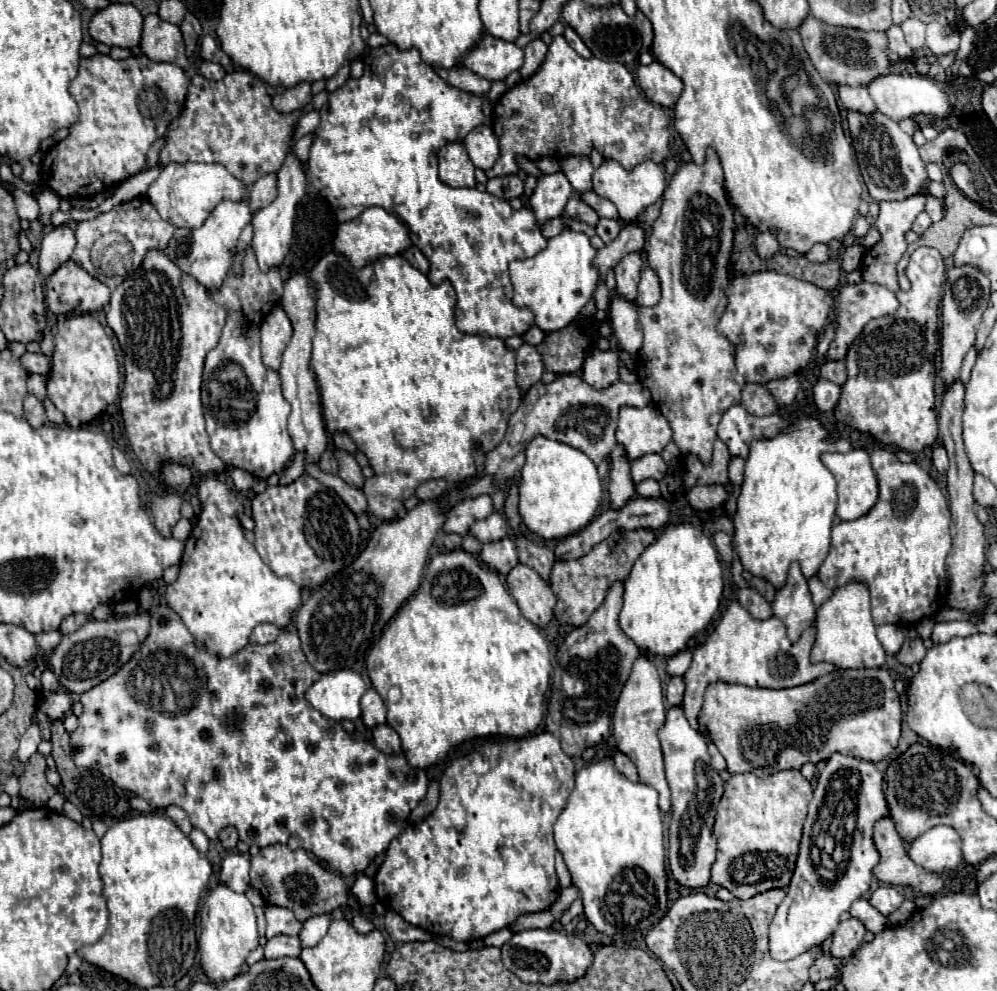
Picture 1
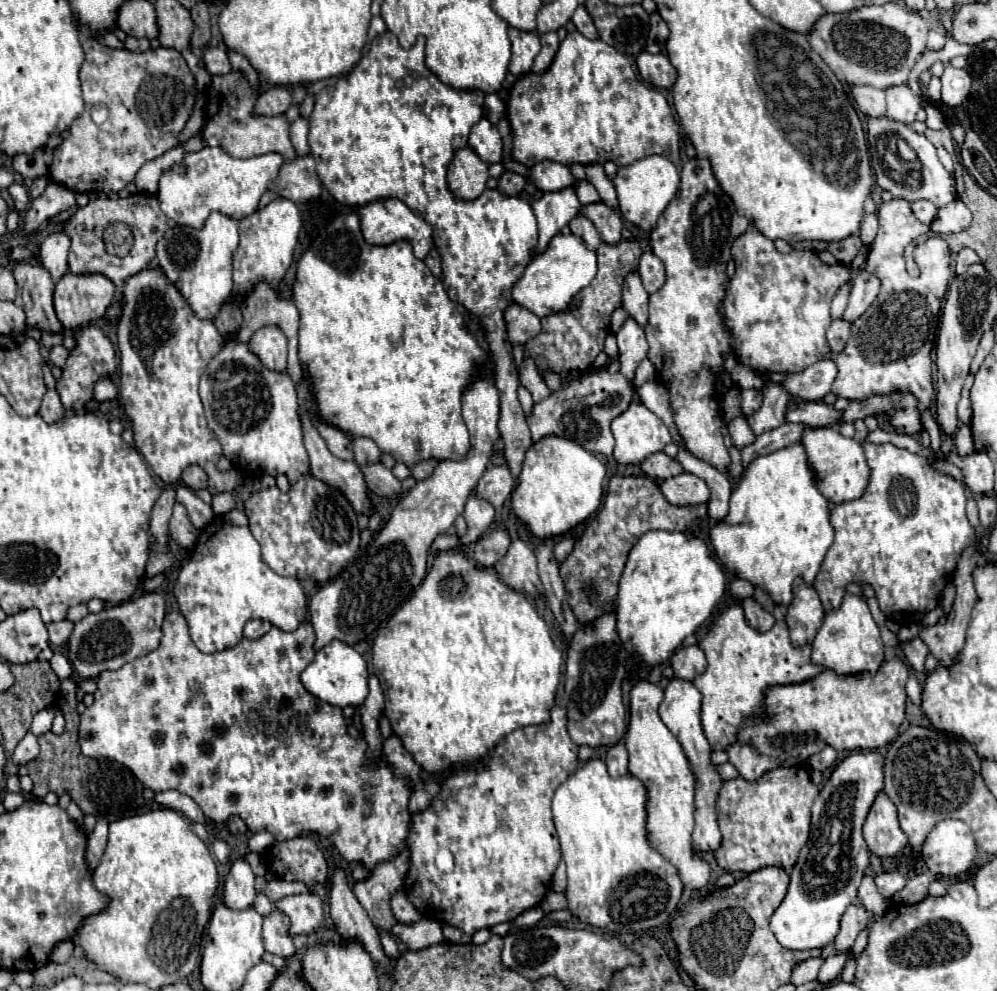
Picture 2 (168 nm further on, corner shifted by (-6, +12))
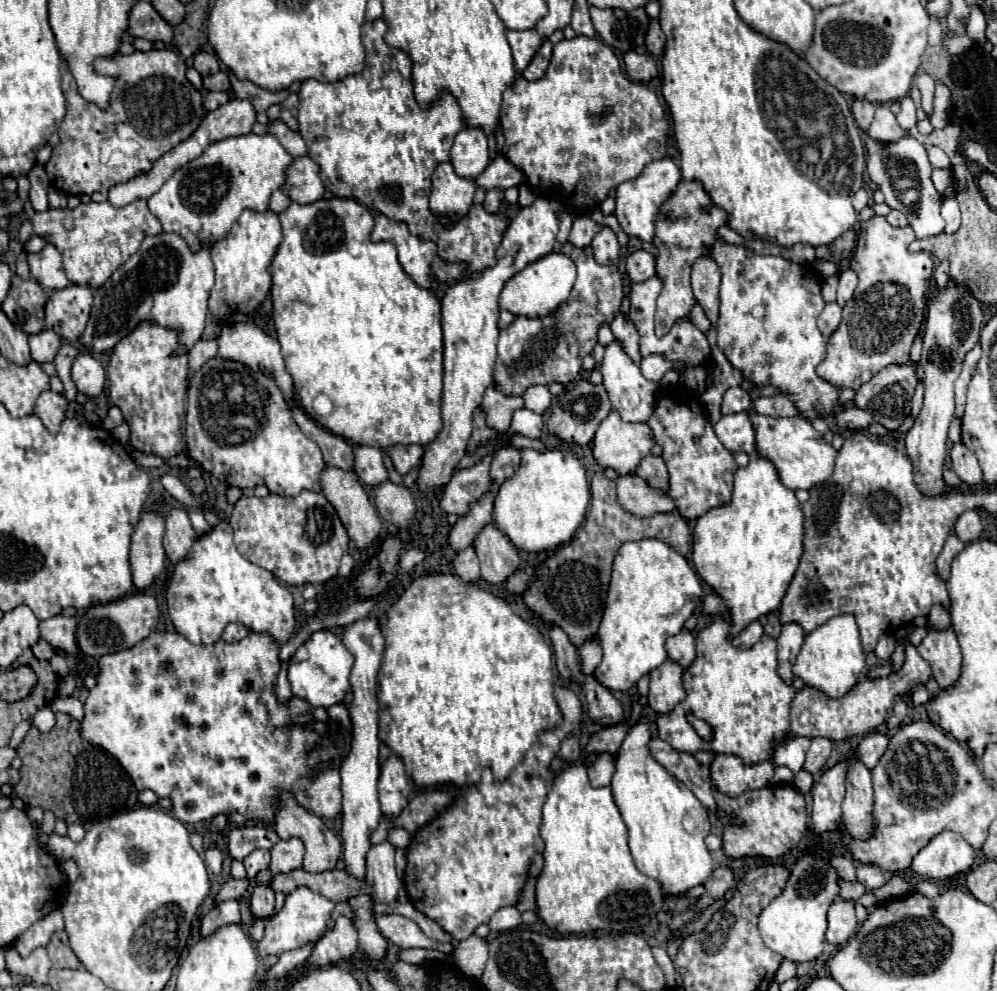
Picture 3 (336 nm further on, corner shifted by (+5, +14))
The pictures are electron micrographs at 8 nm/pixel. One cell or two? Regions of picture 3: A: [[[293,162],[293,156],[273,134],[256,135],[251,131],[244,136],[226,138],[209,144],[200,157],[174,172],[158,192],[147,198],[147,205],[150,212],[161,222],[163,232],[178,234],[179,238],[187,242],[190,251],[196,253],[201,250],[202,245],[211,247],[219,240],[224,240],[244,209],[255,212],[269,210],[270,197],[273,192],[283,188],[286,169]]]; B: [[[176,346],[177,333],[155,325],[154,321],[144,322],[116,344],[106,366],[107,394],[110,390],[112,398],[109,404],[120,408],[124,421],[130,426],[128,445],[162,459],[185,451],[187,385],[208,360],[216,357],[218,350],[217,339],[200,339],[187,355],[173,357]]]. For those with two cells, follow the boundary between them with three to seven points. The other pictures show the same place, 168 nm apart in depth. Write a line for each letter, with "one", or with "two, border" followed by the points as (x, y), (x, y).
A: one
B: two, border (188, 354), (186, 374), (186, 381), (188, 383)

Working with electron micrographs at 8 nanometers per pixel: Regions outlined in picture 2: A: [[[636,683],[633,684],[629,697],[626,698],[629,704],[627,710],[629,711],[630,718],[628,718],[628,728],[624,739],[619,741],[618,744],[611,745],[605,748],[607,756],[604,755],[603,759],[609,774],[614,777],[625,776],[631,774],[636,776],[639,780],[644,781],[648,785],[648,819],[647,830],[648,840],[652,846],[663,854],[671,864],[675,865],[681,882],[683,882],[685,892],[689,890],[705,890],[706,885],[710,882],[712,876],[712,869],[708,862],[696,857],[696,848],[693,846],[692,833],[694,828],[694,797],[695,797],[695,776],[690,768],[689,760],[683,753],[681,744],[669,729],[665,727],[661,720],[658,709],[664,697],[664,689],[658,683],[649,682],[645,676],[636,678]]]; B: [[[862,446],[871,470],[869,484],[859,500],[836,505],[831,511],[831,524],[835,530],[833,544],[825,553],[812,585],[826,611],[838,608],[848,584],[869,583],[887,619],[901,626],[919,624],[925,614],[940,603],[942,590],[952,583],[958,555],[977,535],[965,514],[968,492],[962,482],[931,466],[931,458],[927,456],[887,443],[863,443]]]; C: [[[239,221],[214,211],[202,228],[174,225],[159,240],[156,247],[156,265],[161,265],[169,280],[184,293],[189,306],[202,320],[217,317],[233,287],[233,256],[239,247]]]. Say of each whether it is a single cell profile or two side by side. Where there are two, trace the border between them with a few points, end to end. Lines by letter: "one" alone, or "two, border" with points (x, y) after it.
A: two, border (623, 740), (627, 752), (628, 773)
B: one
C: one

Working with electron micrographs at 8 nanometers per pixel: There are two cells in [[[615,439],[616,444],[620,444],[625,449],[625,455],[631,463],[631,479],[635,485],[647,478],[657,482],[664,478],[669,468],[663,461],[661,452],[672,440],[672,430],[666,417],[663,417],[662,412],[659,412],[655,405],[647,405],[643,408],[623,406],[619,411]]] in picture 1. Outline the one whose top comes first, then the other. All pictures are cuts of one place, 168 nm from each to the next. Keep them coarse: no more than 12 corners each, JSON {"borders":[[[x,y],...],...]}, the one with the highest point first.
{"borders":[[[655,405],[623,406],[616,444],[629,461],[660,454],[672,440]],[[660,454],[630,461],[631,479],[661,481],[668,466]]]}

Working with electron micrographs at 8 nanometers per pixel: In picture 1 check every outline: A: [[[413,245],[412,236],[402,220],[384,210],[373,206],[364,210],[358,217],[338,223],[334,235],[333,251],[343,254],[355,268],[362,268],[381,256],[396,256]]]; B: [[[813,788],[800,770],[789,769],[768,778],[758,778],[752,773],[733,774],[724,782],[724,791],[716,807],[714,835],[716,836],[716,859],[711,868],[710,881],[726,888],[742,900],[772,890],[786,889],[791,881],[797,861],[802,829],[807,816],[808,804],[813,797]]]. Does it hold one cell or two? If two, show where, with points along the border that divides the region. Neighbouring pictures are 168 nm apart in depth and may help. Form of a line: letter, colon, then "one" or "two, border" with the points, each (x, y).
A: one
B: one

